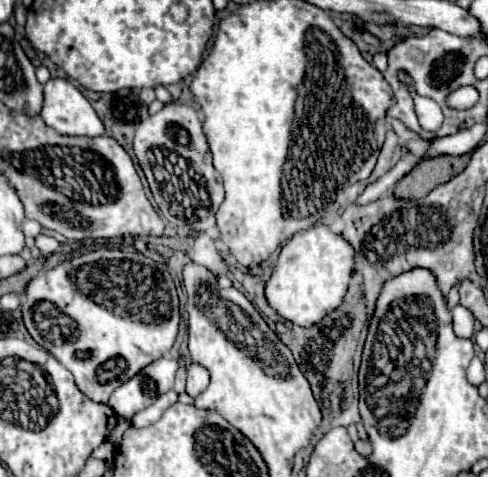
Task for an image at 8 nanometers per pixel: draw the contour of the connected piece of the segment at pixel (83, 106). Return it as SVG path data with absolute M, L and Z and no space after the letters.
M50 79L44 85L42 119L62 135L104 135L104 125L88 99L68 81Z

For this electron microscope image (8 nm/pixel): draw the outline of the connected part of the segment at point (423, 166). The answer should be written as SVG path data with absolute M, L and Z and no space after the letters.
M470 153L462 157L440 155L418 163L394 189L398 199L420 199L428 195L434 187L450 181L454 175L462 173L470 161Z

